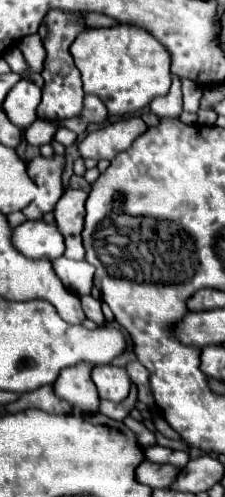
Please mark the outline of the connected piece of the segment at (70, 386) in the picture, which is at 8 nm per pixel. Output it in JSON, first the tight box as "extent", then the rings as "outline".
{"extent":[54,365,100,413],"outline":[[[76,365],[74,369],[64,369],[54,381],[54,393],[68,401],[74,409],[82,413],[98,413],[100,397],[90,379],[92,365]]]}

